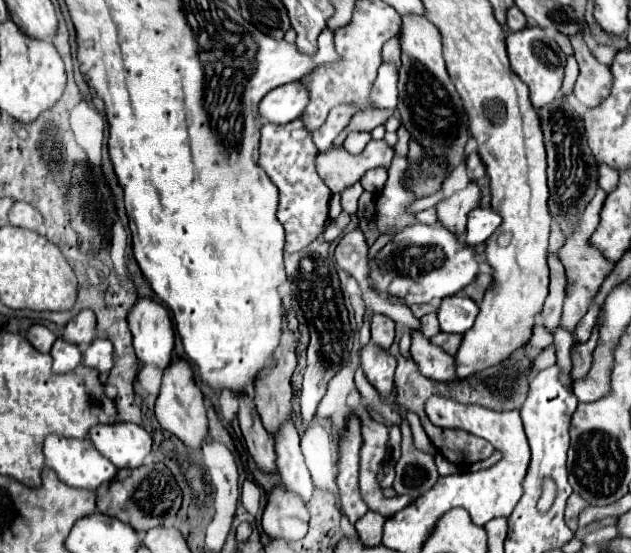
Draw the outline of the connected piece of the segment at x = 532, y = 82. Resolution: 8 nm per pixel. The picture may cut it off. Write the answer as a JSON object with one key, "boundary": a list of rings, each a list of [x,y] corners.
{"boundary":[[[535,26],[535,28],[523,28],[519,32],[511,32],[507,36],[507,56],[511,62],[511,70],[529,86],[531,102],[535,108],[543,108],[559,96],[563,70],[565,70],[565,54],[557,46],[557,42],[545,34],[545,30]]]}

